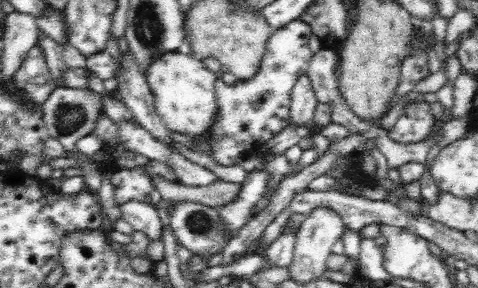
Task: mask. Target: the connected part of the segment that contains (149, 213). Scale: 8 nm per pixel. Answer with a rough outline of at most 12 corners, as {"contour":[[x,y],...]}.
{"contour":[[126,200],[122,219],[149,240],[161,239],[163,224],[151,203]]}

